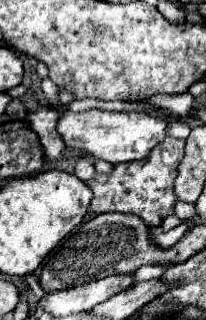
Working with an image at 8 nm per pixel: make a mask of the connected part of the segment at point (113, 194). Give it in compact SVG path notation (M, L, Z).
M167 136L161 144L157 144L149 152L145 160L117 164L107 174L95 172L95 176L87 180L87 186L93 190L89 210L95 214L101 214L101 212L135 214L147 224L149 232L153 232L153 228L161 226L161 220L165 216L171 216L175 212L173 208L175 208L177 196L173 192L173 182L177 178L177 166L183 160L183 148L185 148L185 140Z

